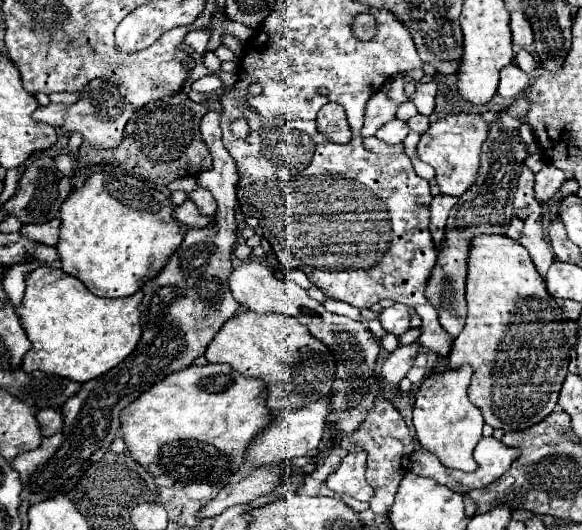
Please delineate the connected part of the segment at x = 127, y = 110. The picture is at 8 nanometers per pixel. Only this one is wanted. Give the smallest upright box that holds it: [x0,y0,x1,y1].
[32,80,136,148]

